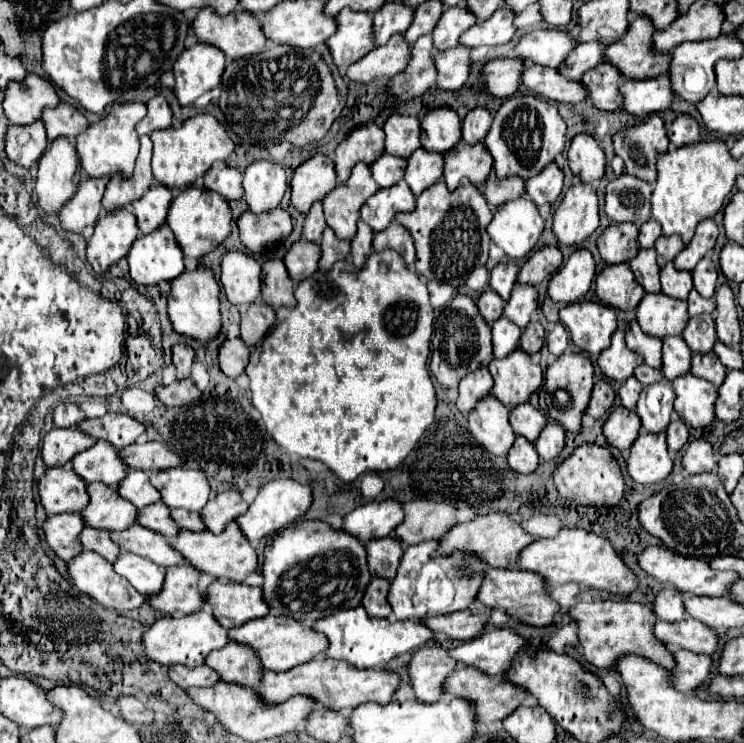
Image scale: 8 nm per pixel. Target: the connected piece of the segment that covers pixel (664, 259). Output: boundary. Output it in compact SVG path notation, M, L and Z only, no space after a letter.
M660 235L660 239L656 239L656 245L654 245L656 253L658 253L658 265L664 267L668 261L672 261L682 249L684 249L684 243L680 239L680 235Z

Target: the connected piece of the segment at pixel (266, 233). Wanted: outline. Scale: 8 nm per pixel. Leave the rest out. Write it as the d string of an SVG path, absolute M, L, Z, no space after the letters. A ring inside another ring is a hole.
M276 207L276 211L266 211L260 215L246 209L238 217L238 229L242 243L248 247L248 251L256 253L288 237L292 231L292 219L280 207Z

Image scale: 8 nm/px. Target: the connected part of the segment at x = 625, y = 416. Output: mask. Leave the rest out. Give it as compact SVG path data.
M616 407L606 423L604 423L604 437L606 441L624 451L624 449L630 449L634 439L638 437L638 429L640 429L640 417L634 413L634 411L628 411L626 407Z

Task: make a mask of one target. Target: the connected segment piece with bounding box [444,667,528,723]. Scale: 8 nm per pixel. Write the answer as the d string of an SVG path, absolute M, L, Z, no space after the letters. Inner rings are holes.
M456 667L454 673L446 679L446 691L456 695L456 697L464 697L476 703L476 717L480 723L490 723L490 721L498 721L498 719L506 719L512 711L516 711L516 707L522 705L524 697L528 695L524 689L520 689L520 685L514 685L512 681L504 679L502 675L484 675L482 671L476 671L474 667Z

